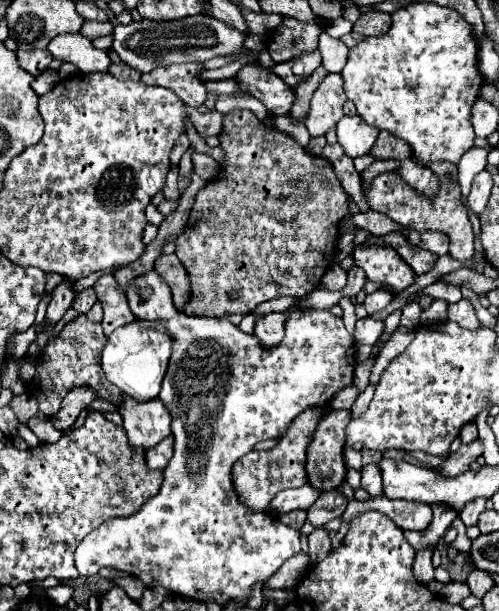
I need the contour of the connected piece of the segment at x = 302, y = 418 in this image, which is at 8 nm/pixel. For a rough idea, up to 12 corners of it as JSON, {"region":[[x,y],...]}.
{"region":[[306,409],[268,451],[232,467],[242,505],[264,511],[308,483],[304,461],[320,417]]}

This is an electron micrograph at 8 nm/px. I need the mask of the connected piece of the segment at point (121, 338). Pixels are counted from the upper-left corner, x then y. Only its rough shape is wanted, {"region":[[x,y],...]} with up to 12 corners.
{"region":[[138,323],[102,349],[106,379],[136,401],[158,397],[172,339]]}

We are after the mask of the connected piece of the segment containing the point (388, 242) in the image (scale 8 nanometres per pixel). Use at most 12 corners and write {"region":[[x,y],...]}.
{"region":[[402,233],[370,235],[366,245],[394,247],[414,269],[428,273],[436,255],[412,245]]}

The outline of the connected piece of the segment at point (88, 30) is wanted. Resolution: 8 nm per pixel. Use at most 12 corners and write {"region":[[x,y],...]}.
{"region":[[86,21],[80,33],[84,37],[98,39],[110,35],[112,23]]}

